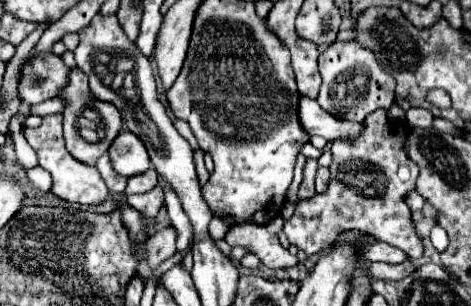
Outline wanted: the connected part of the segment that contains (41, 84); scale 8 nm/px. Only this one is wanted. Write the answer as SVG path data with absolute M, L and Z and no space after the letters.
M47 53L39 57L41 59L27 59L21 67L19 93L29 105L55 99L61 93L61 87L69 83L69 69L57 55Z

